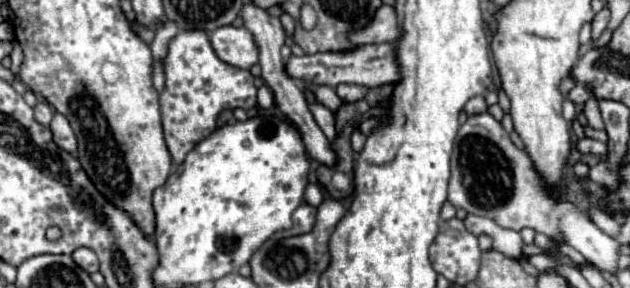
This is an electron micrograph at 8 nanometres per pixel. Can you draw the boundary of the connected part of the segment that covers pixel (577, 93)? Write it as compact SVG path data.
M575 84L573 90L567 94L567 98L577 104L577 108L583 108L585 102L589 100L589 96L591 96L591 94L589 94L589 90L587 90L583 84Z

